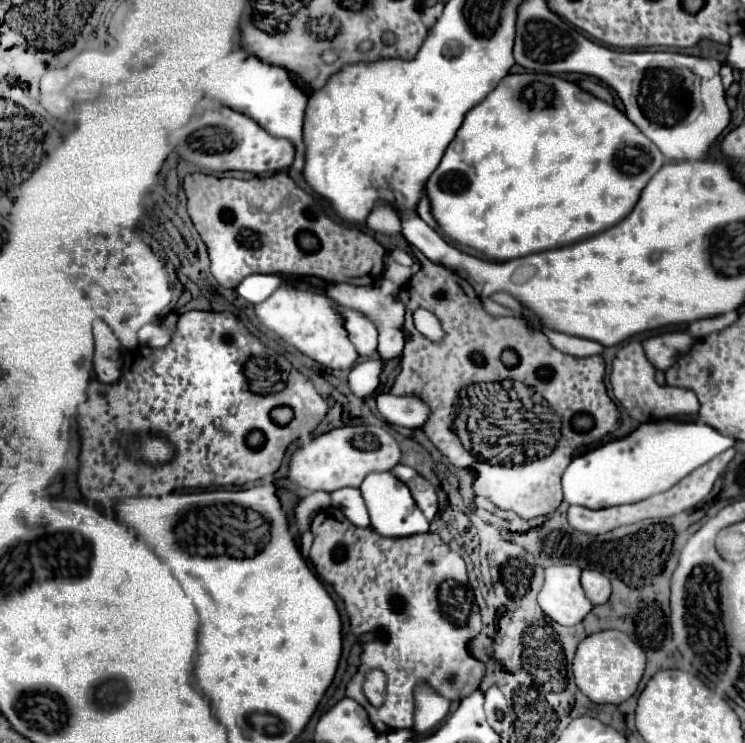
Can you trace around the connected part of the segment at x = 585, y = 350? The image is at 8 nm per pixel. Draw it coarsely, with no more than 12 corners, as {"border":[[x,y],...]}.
{"border":[[542,330],[554,348],[570,356],[596,356],[604,346],[594,340]]}

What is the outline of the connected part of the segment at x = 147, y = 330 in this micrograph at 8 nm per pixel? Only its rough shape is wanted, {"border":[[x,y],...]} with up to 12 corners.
{"border":[[176,314],[162,322],[142,326],[140,344],[152,348],[170,342]]}

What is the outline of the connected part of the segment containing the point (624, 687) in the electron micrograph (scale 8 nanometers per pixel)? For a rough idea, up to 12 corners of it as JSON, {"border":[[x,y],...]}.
{"border":[[620,630],[586,636],[572,660],[578,690],[622,704],[644,650]]}

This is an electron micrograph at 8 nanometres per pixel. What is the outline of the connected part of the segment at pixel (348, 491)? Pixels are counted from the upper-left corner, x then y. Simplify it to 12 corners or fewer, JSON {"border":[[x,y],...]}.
{"border":[[358,488],[330,493],[354,526],[370,526],[368,512]]}

